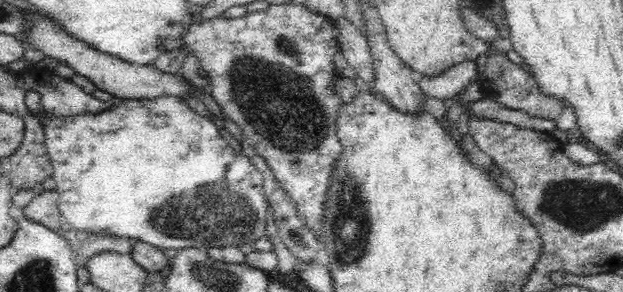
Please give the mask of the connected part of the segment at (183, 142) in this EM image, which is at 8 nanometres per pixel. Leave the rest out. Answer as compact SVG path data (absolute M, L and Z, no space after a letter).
M28 92L25 97L26 107L34 114L44 130L44 147L53 168L51 178L55 181L55 192L58 194L58 207L66 221L76 230L92 231L96 235L118 235L135 242L143 241L151 246L165 249L186 249L208 247L237 246L240 243L253 244L256 239L264 237L266 225L266 198L262 190L262 175L256 171L248 157L236 152L228 146L220 136L219 130L208 118L195 113L188 103L172 96L159 96L156 99L116 100L112 109L100 113L84 113L78 115L47 115L41 104L38 92Z

